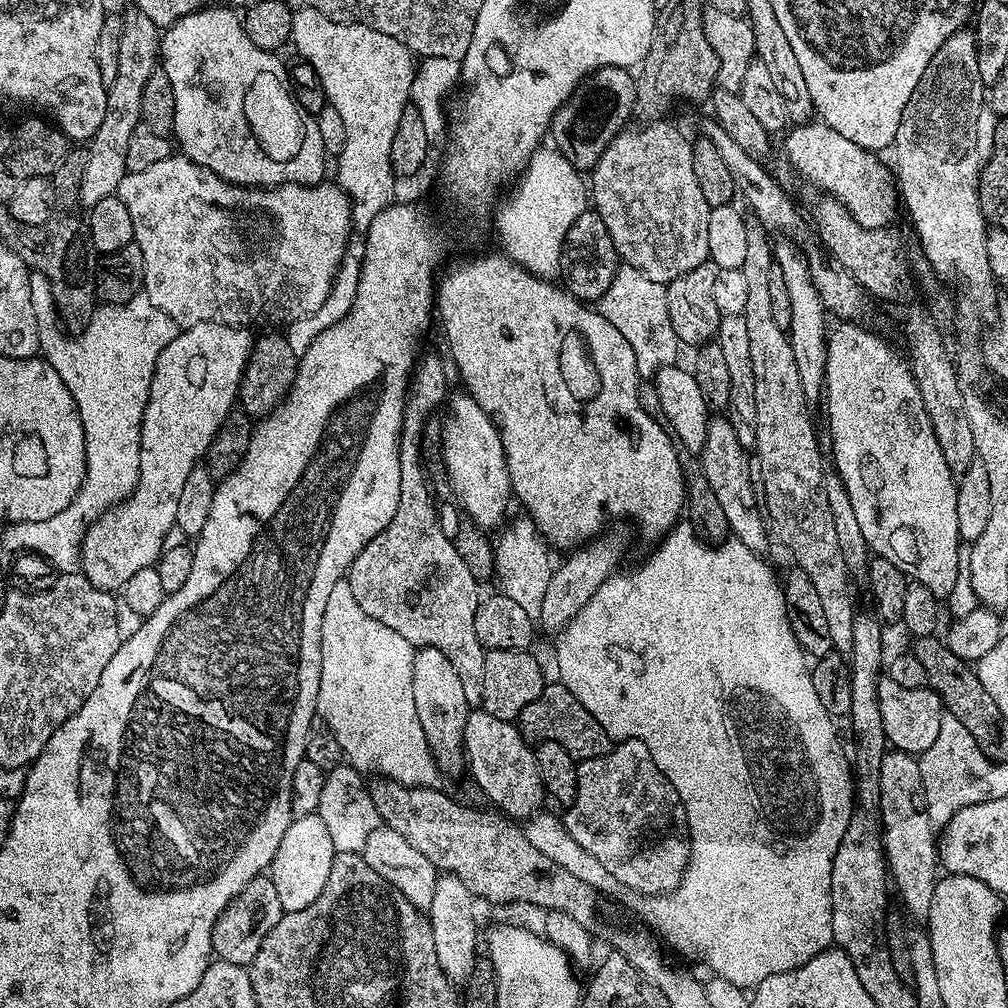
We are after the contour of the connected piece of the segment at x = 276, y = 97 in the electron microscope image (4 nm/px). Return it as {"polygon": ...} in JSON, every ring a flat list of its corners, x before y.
{"polygon":[[205,6,196,12,186,14,186,18,171,24,163,33,160,42,160,60,162,61,162,71,166,74,166,78,170,78,170,86,174,90,174,126,171,135,174,137,179,151,189,160,193,160,198,167,207,168,215,176,229,180,232,184,243,184,254,188,277,188,279,184,307,184,311,186,321,183,325,179,324,159,326,159,322,134,318,130,316,117,311,116,293,96,288,81,289,69,286,64,284,68,280,58,275,52,267,52,254,46,254,42,250,42,250,38,246,38,243,19,237,13,235,16,228,8]]}

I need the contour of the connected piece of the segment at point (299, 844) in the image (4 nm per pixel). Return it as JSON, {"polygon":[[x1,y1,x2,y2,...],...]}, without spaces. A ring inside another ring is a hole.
{"polygon":[[318,814,298,816,292,825,282,834,282,842,278,842,278,850,272,859,270,875,274,882,274,891,282,901,282,910,306,910,318,894,326,886,326,878,330,878,330,866,336,857,334,842,330,842,330,830,326,830,326,822]]}

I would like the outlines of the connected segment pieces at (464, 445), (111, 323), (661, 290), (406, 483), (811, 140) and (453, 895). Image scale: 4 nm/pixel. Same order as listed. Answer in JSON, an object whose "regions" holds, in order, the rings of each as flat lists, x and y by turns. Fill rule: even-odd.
{"regions":[[[453,395,446,404,448,417,444,420,444,468,448,471,448,480,465,514,472,519,469,521,481,530,489,530,503,518,508,500,513,499,508,463,500,429,492,417,485,414,472,396,459,395]],[[29,271,28,277,30,298,38,322,40,352,43,359,47,360,50,366,54,366,54,370,58,370,58,378,62,378,66,390,70,390,84,427,84,481,78,494,72,499,70,506,62,510,62,514,54,514,54,518,46,518,43,522,18,522,7,525,3,529,4,548,12,552,11,554,37,552,52,563,57,573,63,574,75,572,80,568,80,544,84,541,88,527,106,509,121,504,138,486,140,435,142,418,150,394,150,382,154,366,158,362,158,354,162,354,165,346,176,336,178,326,166,314,162,314,162,310,155,308,147,296,141,294,125,304,97,307,92,320,73,338,58,319,56,305,52,299,52,283,40,272]],[[627,266,617,267,614,278,602,294,598,302,598,310,626,342,630,342,630,350,634,350,636,371,641,377,655,377,659,368,667,364,677,363,676,355,682,351,680,339,674,334,674,326,670,322,670,306,666,306,668,289,665,285,654,282,654,278,646,278,642,270,634,270]],[[421,355,410,377,408,398,404,406,404,423,400,434,400,493,398,494,398,510,394,518,390,518,390,526,382,530,354,558,354,562,348,567,346,579,358,606,370,618,390,626,406,642,410,642,417,649,433,648,442,650,454,670,458,670,458,678,462,678,462,690,466,693,466,702,469,709,476,710,483,705,482,678,486,672,484,665,484,645,478,642,478,634,474,634,474,614,478,610,482,593,479,592,478,581,474,574,470,574,470,566,462,562,456,545,451,535,444,533,440,525,440,516,436,513,436,504,432,501,432,492,428,489,428,480,424,477,424,460,420,457,420,439,424,436,424,423,428,415,436,407,445,403,449,395,450,385,442,374,442,362,439,355]],[[823,122,797,124,784,138,784,152,789,162,810,183,825,188,831,199,839,200,862,227,882,228,889,223,888,212,894,211,896,204,898,208,898,185,889,165,887,168,875,151,850,142,850,138]],[[447,874,437,875,434,882,434,898,426,910,426,919,432,926,434,950,438,954,440,968,453,985,463,986,470,978,470,970,478,958,476,952,476,908,472,891,457,878]]]}

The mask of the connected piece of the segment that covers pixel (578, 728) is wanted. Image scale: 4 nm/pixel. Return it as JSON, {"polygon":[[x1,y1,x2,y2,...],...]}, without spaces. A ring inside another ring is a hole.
{"polygon":[[559,682,545,683,542,694,538,694,530,706,520,711,518,727,529,742,545,740,566,746,577,762,604,756,614,747,612,737,606,734,606,730,602,730,598,718,594,718,594,714,590,714,590,710,586,710,586,706,582,706,582,702,578,702,578,698,574,698,574,694,570,694,570,690,566,690,566,686]]}

